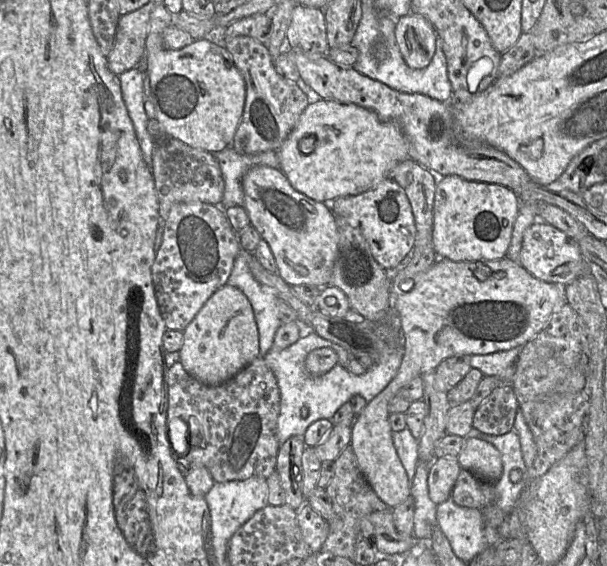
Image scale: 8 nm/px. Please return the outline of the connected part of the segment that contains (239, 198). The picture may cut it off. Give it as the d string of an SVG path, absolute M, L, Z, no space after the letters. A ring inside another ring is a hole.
M229 146L220 152L212 154L215 155L220 165L225 183L223 199L219 205L223 210L234 206L244 206L242 179L250 168L263 165L280 169L276 151L242 155Z

